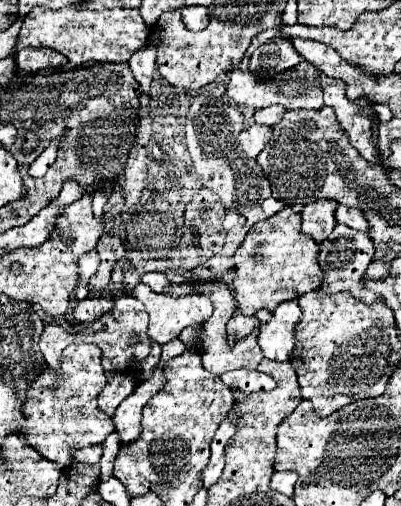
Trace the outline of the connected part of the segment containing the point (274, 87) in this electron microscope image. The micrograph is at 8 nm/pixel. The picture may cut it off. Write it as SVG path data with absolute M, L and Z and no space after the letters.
M265 30L254 37L248 47L244 58L240 60L240 64L234 64L234 68L228 72L228 86L226 86L226 94L234 100L236 106L240 108L266 108L272 104L282 104L288 110L294 108L306 108L306 110L322 110L324 108L324 98L322 98L322 86L320 86L320 70L316 70L314 64L302 60L298 66L290 68L290 70L282 70L278 74L274 74L272 78L266 80L258 80L256 74L250 70L249 60L254 50L258 46L269 42L272 38L282 36L282 32L277 30Z

